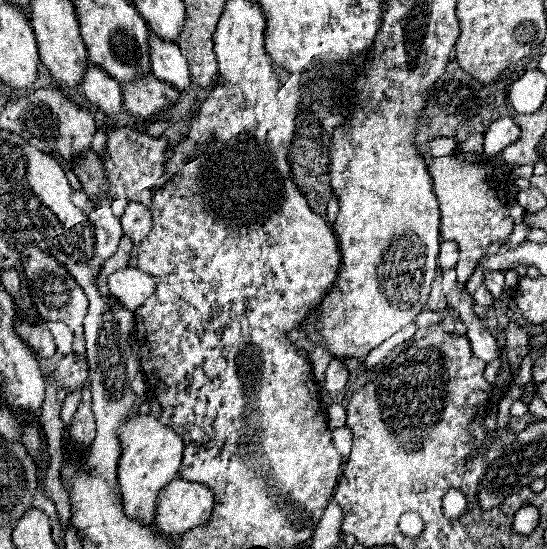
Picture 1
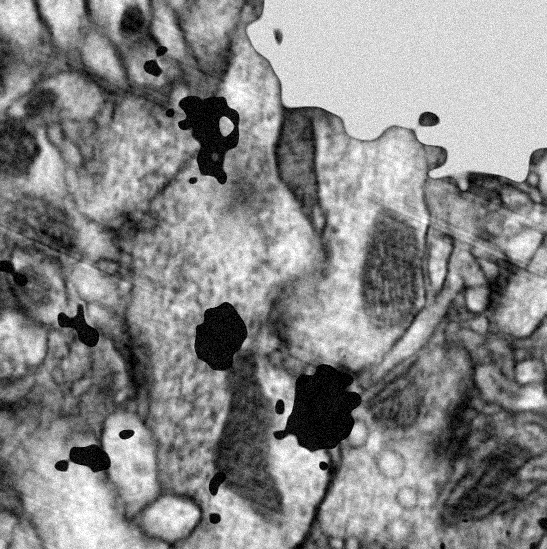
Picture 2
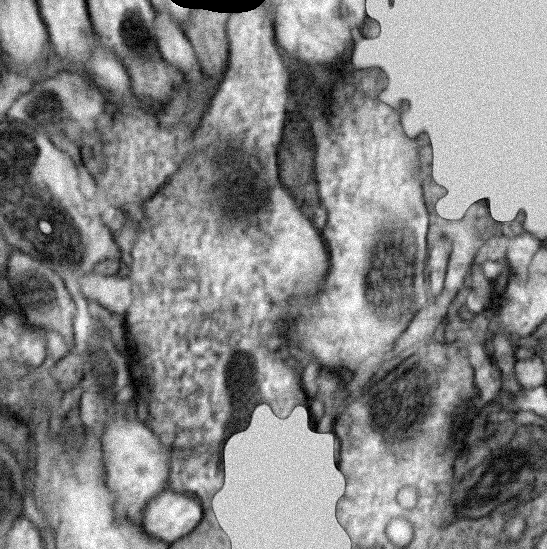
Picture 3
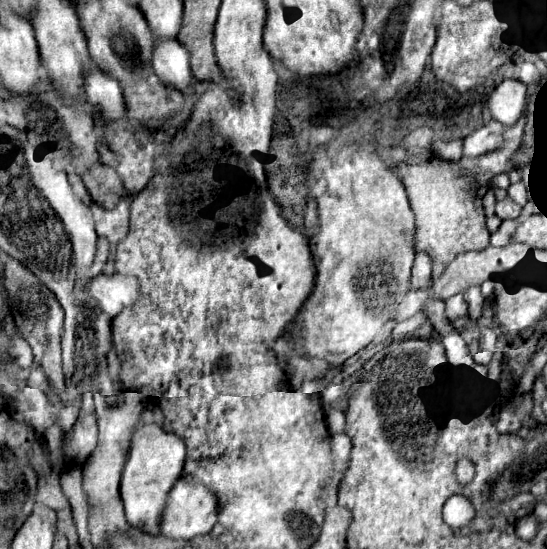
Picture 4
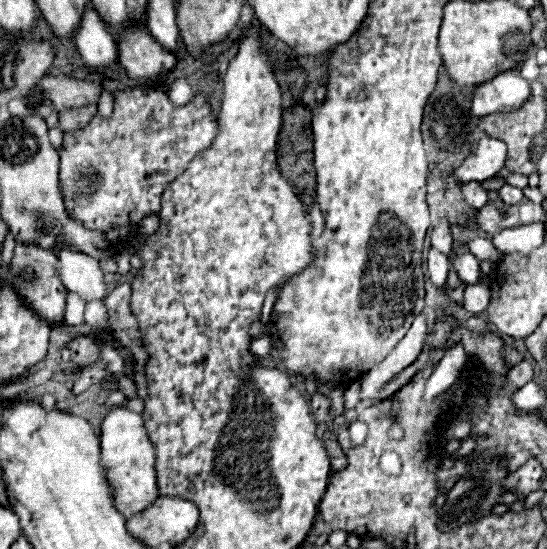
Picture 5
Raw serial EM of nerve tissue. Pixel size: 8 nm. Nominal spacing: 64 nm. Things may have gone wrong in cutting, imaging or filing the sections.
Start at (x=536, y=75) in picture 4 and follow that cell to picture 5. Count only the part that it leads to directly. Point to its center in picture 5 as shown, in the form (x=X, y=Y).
(x=530, y=71)

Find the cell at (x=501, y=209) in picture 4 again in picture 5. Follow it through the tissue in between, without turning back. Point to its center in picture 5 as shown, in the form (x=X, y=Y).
(x=511, y=195)

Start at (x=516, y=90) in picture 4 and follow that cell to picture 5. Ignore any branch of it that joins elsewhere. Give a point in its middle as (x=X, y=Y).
(x=509, y=92)

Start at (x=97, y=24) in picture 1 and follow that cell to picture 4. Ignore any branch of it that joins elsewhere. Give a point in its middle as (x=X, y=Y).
(x=121, y=47)

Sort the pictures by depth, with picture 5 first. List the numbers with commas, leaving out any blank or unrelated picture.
5, 2, 3, 1, 4

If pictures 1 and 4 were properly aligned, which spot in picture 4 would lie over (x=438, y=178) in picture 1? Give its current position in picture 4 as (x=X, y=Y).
(x=414, y=187)

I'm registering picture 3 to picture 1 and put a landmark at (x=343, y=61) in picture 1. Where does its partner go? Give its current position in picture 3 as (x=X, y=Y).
(x=332, y=69)

